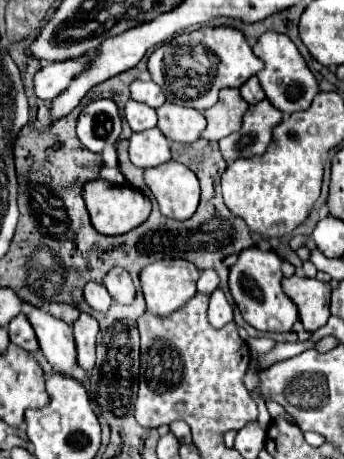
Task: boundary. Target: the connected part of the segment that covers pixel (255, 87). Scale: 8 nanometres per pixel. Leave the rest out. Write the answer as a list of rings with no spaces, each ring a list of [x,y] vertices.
[[[250,77],[250,79],[240,87],[240,93],[242,93],[242,97],[244,97],[250,105],[254,105],[254,103],[258,103],[258,101],[264,99],[264,89],[262,89],[258,77]]]

